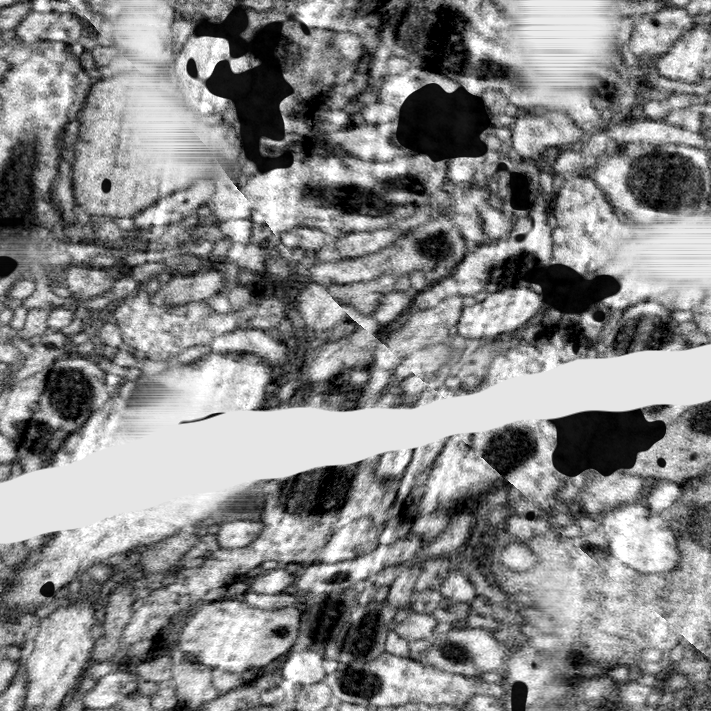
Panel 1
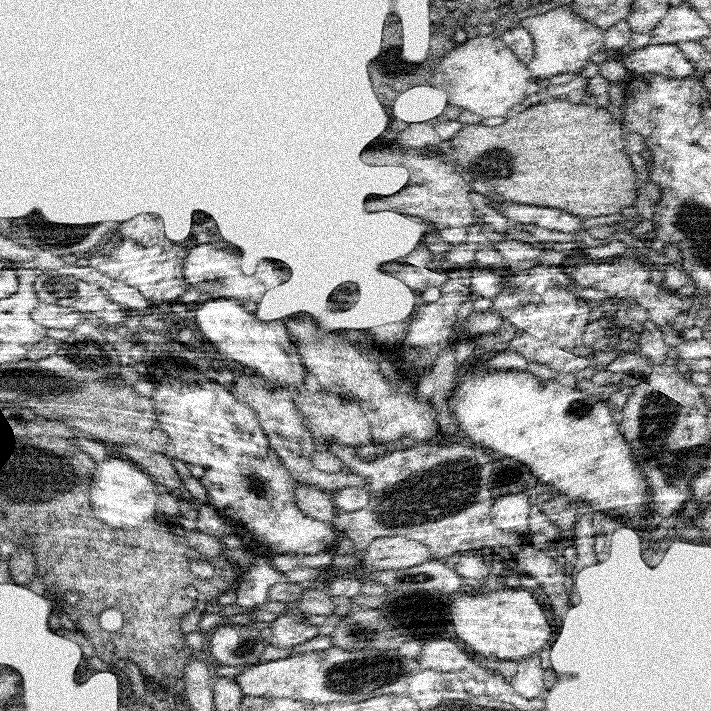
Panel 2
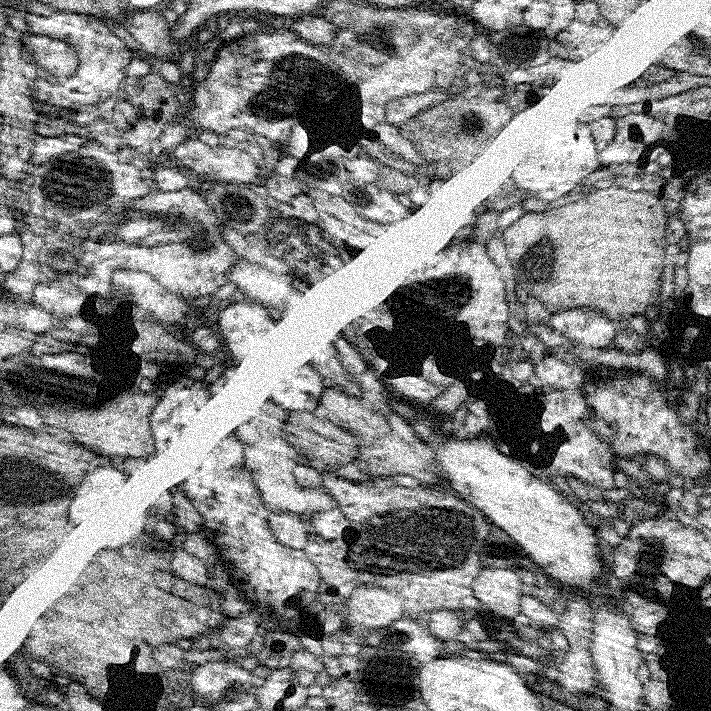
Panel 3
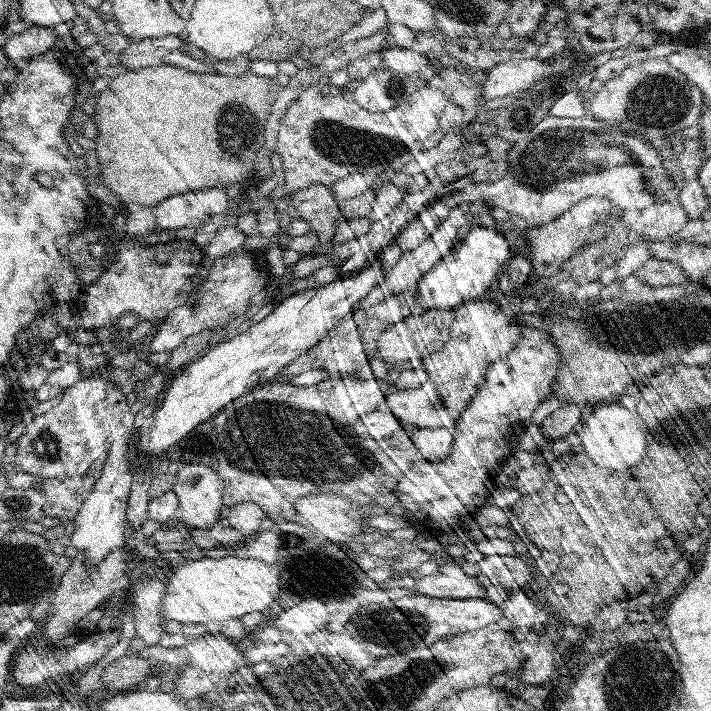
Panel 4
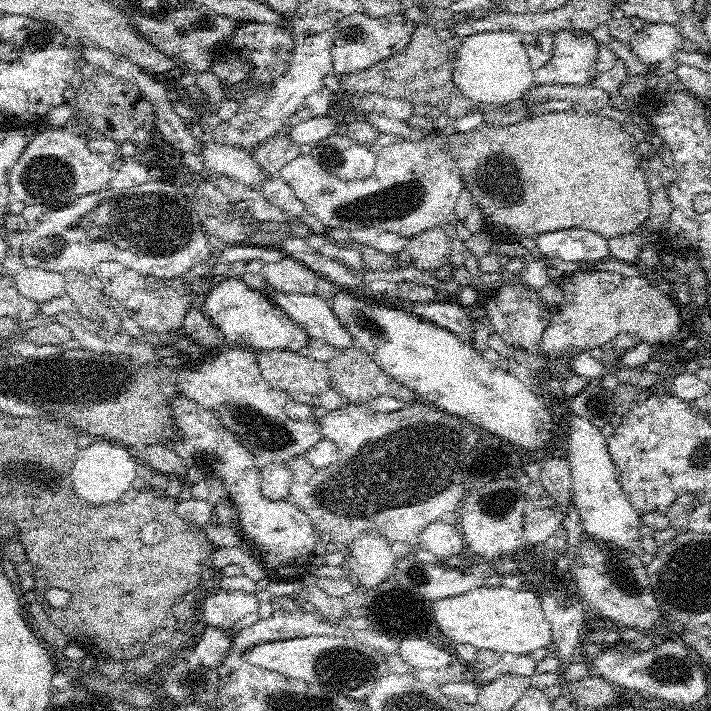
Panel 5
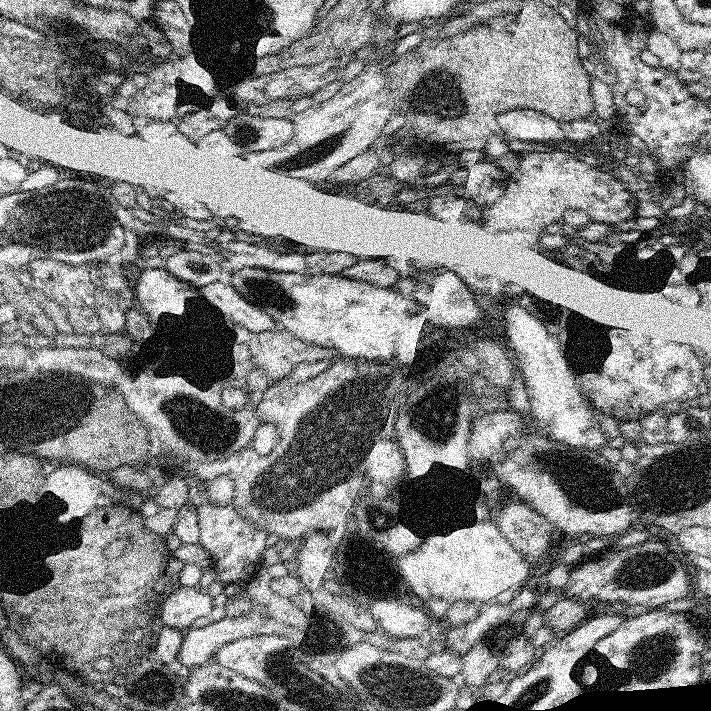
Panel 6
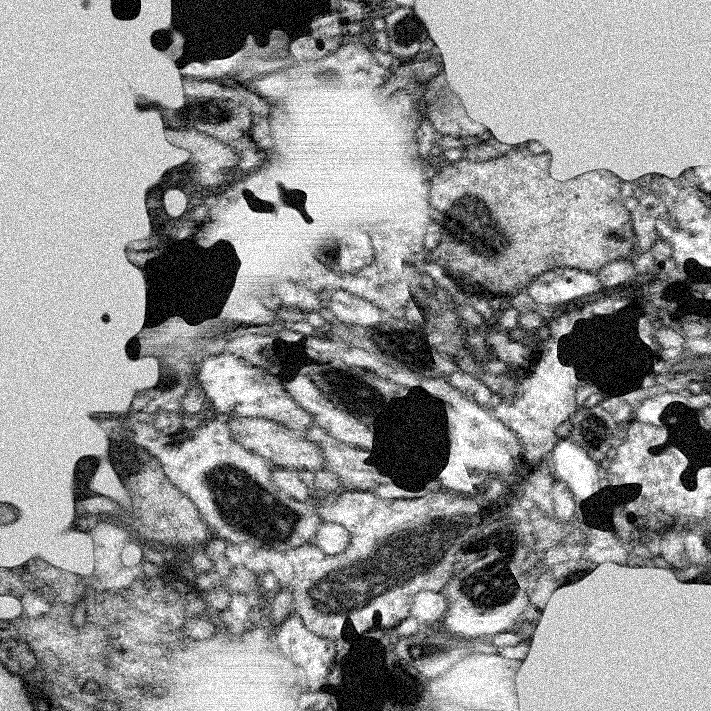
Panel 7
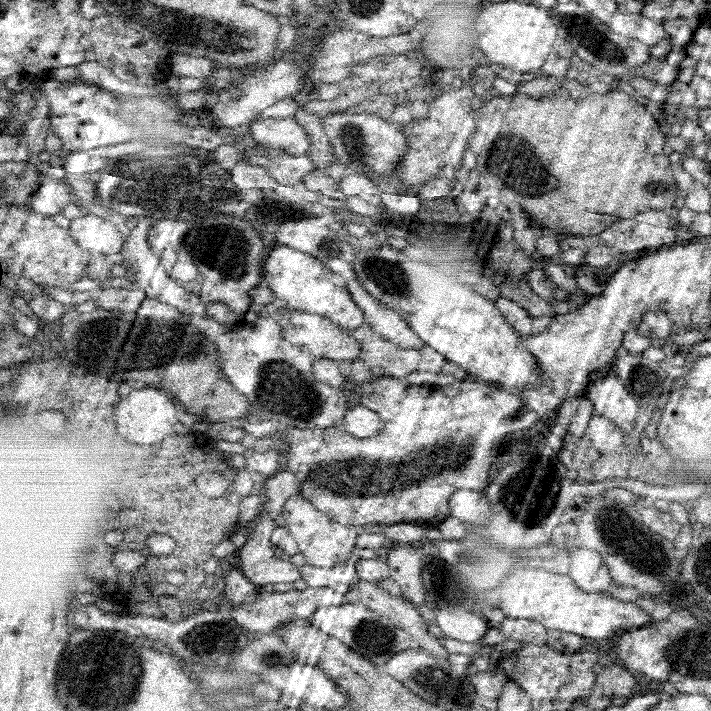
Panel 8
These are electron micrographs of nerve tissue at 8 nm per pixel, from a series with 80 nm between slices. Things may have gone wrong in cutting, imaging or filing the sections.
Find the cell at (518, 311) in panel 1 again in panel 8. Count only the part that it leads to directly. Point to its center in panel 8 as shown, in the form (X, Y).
(307, 286)

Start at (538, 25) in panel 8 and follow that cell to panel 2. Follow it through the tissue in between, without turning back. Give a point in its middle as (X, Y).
(480, 77)

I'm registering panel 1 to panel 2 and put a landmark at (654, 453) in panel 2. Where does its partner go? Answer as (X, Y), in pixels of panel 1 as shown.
(66, 426)

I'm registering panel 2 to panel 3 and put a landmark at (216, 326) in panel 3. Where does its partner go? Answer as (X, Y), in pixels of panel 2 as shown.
(200, 325)

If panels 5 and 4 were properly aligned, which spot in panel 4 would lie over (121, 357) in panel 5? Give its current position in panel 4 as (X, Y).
(583, 305)

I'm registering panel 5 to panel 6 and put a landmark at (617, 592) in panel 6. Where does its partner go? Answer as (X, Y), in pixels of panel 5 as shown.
(646, 685)

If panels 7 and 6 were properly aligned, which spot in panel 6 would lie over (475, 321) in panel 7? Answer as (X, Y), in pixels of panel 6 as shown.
(426, 179)

